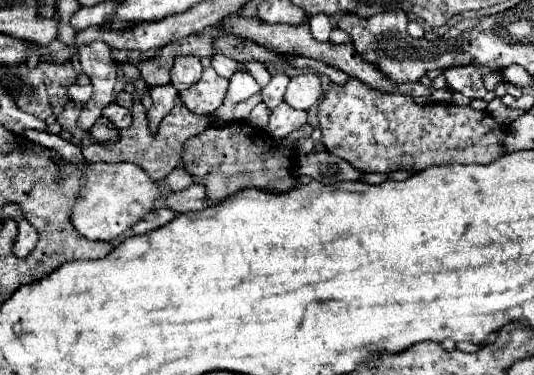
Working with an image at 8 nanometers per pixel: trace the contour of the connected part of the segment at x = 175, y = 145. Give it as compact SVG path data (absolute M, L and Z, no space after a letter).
M141 79L135 81L135 89L137 89L133 95L135 105L131 109L133 125L129 129L119 131L121 137L117 143L91 143L89 147L83 147L83 155L89 155L89 159L93 159L93 163L97 163L97 161L105 161L105 163L131 161L131 163L137 163L153 181L161 181L179 165L183 143L189 137L203 133L211 125L211 119L205 115L195 115L187 107L173 107L169 111L169 115L165 115L165 119L161 121L157 135L151 135L149 127L147 127L147 119L145 119L145 107L139 101L139 95L143 95L143 91L145 91L145 83Z

